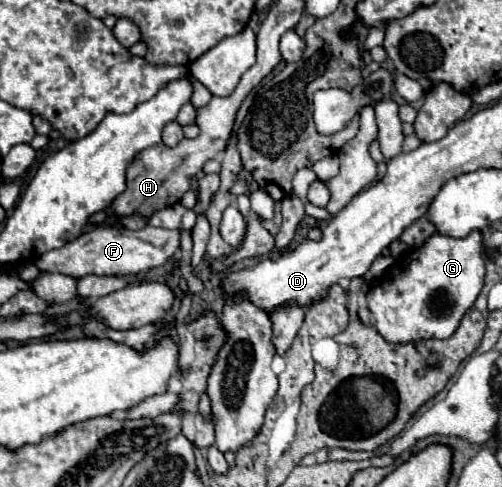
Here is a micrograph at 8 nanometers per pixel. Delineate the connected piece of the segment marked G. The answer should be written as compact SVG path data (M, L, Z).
M480 230L466 238L432 234L428 242L396 260L396 264L366 294L368 310L378 334L392 344L428 338L450 338L462 316L472 308L484 286L484 246Z

